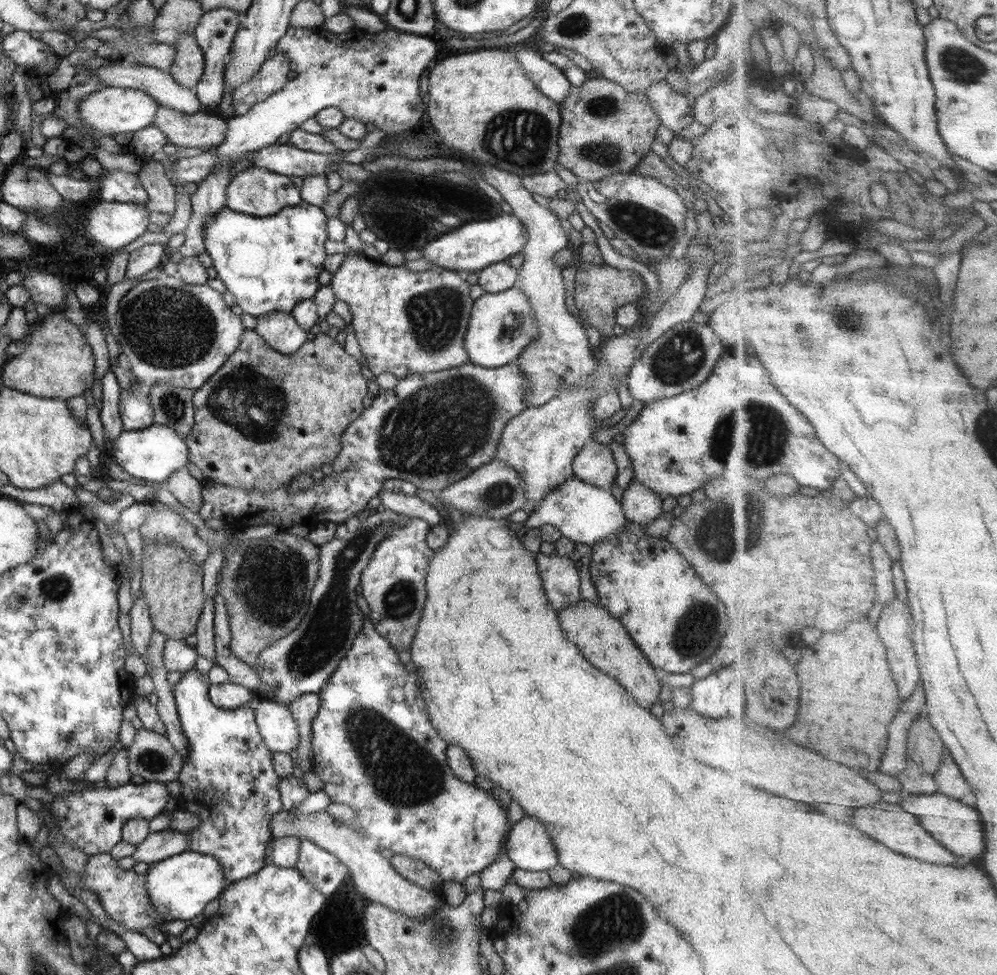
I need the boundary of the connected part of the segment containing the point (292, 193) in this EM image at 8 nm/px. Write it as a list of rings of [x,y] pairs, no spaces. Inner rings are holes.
[[[260,167],[236,170],[226,192],[226,207],[257,217],[274,216],[281,208],[294,207],[303,201],[292,178]]]

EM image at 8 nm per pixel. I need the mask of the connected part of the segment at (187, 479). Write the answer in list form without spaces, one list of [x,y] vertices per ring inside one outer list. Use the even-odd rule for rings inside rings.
[[[186,467],[167,478],[164,486],[172,492],[182,506],[186,506],[188,510],[199,512],[203,484],[197,478],[194,478]]]

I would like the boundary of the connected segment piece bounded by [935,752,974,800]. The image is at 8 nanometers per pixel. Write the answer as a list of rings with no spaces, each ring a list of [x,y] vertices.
[[[951,755],[944,759],[940,765],[940,770],[935,774],[936,780],[940,783],[941,792],[958,800],[966,798],[970,792],[974,791],[970,781],[964,776],[961,766]]]

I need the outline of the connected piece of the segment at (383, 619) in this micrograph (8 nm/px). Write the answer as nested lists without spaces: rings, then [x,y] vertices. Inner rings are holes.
[[[410,517],[406,524],[400,524],[400,528],[396,526],[376,545],[371,559],[361,572],[359,585],[362,586],[362,596],[369,604],[370,620],[398,652],[410,650],[423,613],[427,597],[426,568],[435,553],[426,545],[425,539],[431,528],[426,520]]]

